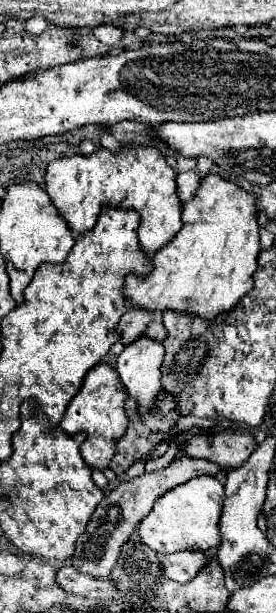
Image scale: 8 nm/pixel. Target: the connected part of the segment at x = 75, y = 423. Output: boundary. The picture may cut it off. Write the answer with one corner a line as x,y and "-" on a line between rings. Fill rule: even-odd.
107,363
95,365
85,375
85,381
83,381
79,393
67,405
65,417
61,417
59,427
69,435
73,435
77,431
85,431
87,439
81,443
83,459
87,461
87,465
91,465
95,469
109,467
113,453
115,453
115,443
125,433
127,413
125,413
125,387
121,385
119,375

